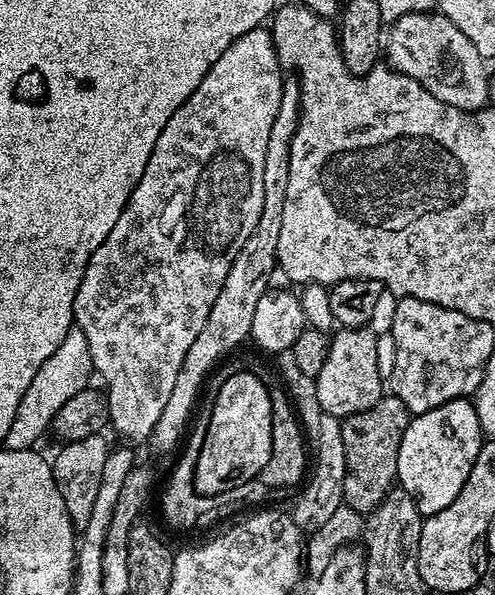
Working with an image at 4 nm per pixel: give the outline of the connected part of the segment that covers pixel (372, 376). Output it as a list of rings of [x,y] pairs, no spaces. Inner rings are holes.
[[[338,329],[329,340],[327,361],[315,379],[317,402],[320,413],[330,414],[336,418],[346,418],[355,412],[371,408],[383,397],[383,370],[381,374],[381,350],[377,347],[377,338],[372,329],[359,330]]]

